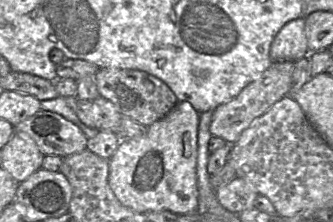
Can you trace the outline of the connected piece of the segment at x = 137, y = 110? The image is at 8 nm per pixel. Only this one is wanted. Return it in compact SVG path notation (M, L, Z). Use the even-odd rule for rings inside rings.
M99 67L95 81L100 96L111 101L122 115L144 126L162 119L179 102L162 80L144 71Z

